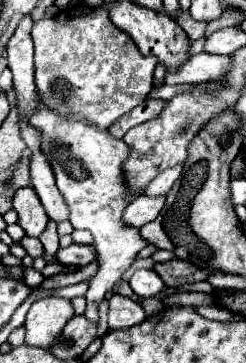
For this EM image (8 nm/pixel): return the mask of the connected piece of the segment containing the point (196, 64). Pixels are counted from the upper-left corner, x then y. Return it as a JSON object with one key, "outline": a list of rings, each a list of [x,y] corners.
{"outline":[[[198,53],[184,61],[178,69],[166,71],[164,75],[164,85],[194,85],[194,83],[206,83],[212,79],[222,77],[230,69],[230,57],[228,55],[208,55],[208,53]]]}

